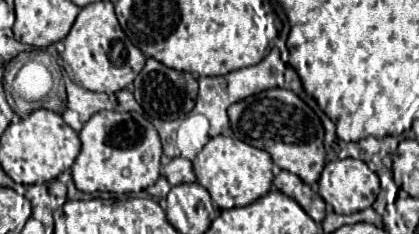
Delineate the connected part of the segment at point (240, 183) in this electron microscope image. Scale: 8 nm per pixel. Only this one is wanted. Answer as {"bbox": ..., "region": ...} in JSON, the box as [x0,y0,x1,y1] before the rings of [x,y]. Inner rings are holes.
{"bbox":[194,136,274,210],"region":[[[214,136],[208,140],[202,152],[194,158],[194,174],[200,186],[204,186],[210,192],[212,202],[216,202],[216,206],[222,210],[246,206],[262,198],[272,188],[272,178],[274,178],[272,158],[266,150],[254,148],[230,136]]]}

